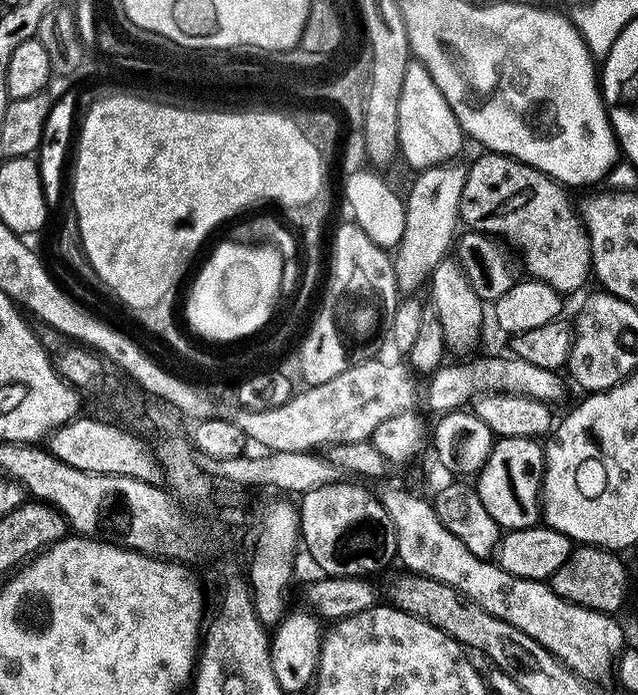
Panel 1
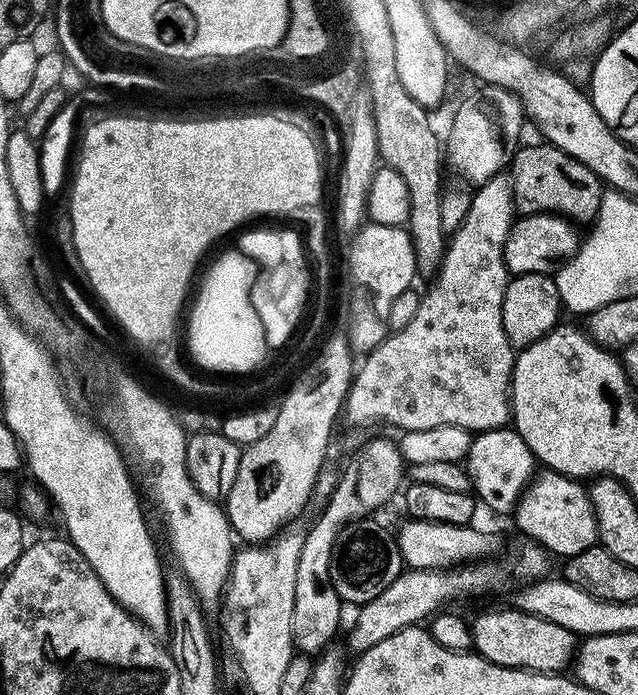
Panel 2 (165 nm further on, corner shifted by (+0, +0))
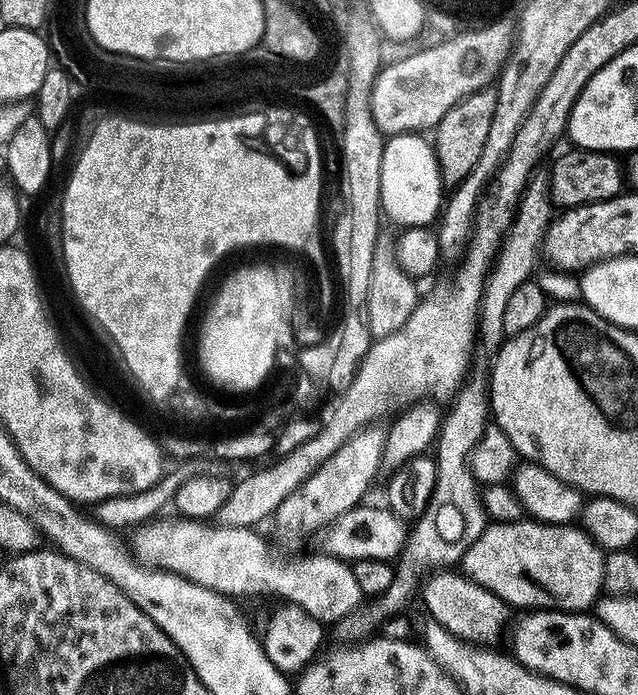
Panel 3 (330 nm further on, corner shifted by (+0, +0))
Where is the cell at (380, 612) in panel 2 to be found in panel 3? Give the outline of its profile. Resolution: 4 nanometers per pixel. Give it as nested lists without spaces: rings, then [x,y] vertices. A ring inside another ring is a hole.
[[[525,518],[505,524],[489,523],[478,542],[474,542],[470,550],[466,550],[462,572],[474,582],[478,582],[478,586],[498,594],[498,598],[502,598],[513,609],[584,612],[601,599],[605,555],[605,549],[595,544],[583,527],[573,526],[571,523],[544,524],[539,520]]]

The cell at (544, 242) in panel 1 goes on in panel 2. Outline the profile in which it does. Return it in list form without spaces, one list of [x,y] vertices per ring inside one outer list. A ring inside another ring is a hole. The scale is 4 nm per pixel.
[[[547,142],[539,143],[528,145],[525,143],[517,147],[516,155],[510,161],[510,183],[515,211],[526,216],[532,216],[536,212],[550,212],[580,226],[583,226],[587,220],[588,223],[595,221],[596,215],[600,212],[600,203],[604,201],[605,189],[602,187],[601,179],[570,154]]]

